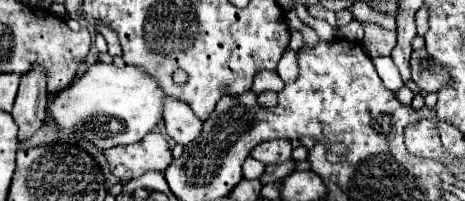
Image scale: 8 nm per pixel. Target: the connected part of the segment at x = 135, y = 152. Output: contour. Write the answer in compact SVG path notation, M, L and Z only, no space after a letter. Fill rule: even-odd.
M148 133L132 145L118 145L104 151L112 175L120 181L136 179L148 171L164 171L172 163L172 153L160 133Z

